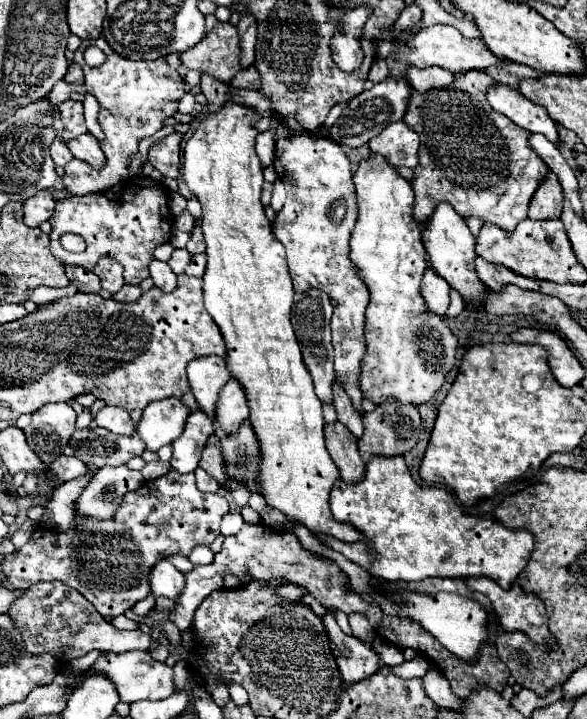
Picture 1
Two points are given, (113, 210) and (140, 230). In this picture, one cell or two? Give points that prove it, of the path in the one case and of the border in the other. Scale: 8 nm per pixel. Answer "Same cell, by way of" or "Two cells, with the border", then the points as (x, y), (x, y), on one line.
Same cell, by way of (110, 215)

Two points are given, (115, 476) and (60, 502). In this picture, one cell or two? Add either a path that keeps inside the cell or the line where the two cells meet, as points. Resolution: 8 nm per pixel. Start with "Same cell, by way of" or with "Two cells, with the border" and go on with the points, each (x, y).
Two cells, with the border (77, 515), (74, 508), (75, 503), (79, 495), (85, 490), (85, 487), (91, 482), (91, 479), (96, 475), (98, 468)

